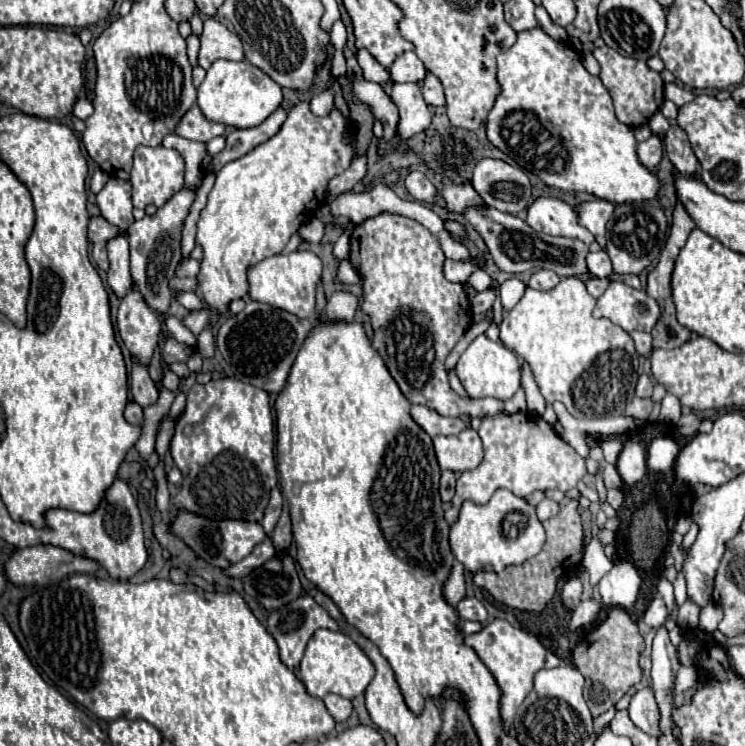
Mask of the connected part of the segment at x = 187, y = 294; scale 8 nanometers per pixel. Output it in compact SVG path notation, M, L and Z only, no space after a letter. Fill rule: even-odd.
M183 291L183 293L179 293L179 295L177 295L177 301L179 301L179 305L183 305L183 307L189 309L189 311L203 307L201 299L197 299L197 295L195 295L193 291Z

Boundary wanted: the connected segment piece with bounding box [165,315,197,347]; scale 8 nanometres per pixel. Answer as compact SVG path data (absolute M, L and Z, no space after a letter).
M169 315L169 317L165 319L165 325L167 325L171 337L175 337L175 339L181 341L181 343L187 343L187 345L193 345L193 347L195 347L195 343L197 343L197 341L195 341L195 335L193 335L189 329L185 329L185 325L183 325L177 317Z

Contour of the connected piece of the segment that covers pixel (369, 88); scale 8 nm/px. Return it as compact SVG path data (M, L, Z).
M365 79L353 81L353 93L361 103L365 103L371 109L375 119L383 123L383 139L391 141L395 137L397 121L399 121L397 107L393 105L391 97L383 91L379 83L371 83Z

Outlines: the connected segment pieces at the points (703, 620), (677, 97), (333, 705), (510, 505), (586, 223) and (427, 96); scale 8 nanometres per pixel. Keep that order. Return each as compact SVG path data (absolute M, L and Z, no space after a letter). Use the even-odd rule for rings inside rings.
M709 603L707 607L701 609L701 617L699 617L699 629L713 633L719 625L719 621L723 619L723 609L717 603Z
M665 83L665 97L671 99L677 107L681 107L681 105L693 101L695 95L689 89L685 89L685 87L679 87L675 83Z
M331 693L331 695L325 695L323 701L325 701L325 707L329 709L331 717L333 717L337 723L343 723L343 721L349 719L349 715L351 715L351 711L353 711L353 705L351 705L349 699Z
M499 489L495 491L495 495L491 497L487 505L475 505L471 501L463 503L459 521L451 527L449 543L451 543L451 551L455 559L461 561L467 571L471 573L485 571L485 569L503 571L507 565L523 563L525 559L535 557L545 543L545 529L535 515L535 507L525 503L525 499L521 497L515 497L507 489ZM511 511L515 511L517 515L515 527L511 529L511 533L505 533L503 521Z
M597 199L597 201L587 201L583 205L577 205L575 209L579 211L579 223L595 235L595 241L601 247L605 247L605 225L613 215L615 209L613 203L605 199Z
M427 71L425 75L425 81L423 81L423 99L427 105L435 105L435 107L443 107L445 105L445 93L443 93L443 85L441 81Z

